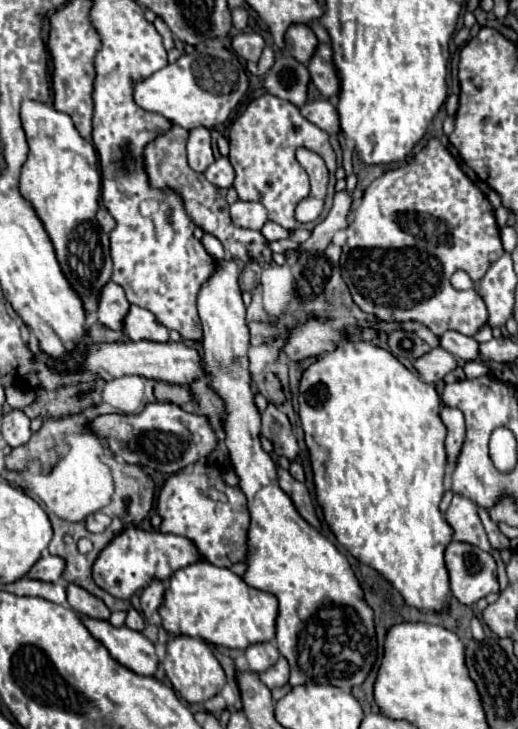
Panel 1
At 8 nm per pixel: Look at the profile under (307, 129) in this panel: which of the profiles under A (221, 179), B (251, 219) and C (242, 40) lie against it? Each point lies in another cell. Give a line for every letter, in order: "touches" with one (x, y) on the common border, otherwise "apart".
A: touches (234, 170)
B: touches (258, 203)
C: apart

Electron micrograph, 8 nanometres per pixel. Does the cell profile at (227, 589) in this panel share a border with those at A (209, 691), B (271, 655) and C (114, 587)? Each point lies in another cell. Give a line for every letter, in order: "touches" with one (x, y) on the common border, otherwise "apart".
A: touches (193, 636)
B: touches (258, 642)
C: touches (184, 567)

